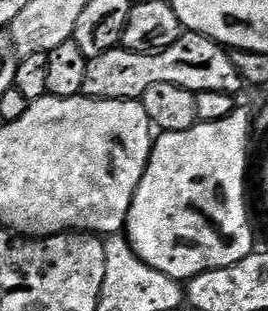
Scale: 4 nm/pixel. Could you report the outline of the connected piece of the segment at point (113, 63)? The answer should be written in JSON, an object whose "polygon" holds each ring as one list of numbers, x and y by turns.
{"polygon":[[185,31,174,43,161,53,135,53,123,47,106,51,106,55,89,57,86,80,82,83,83,96,99,101,135,101,143,98,154,83,174,83,174,87,186,87,194,94,202,91,222,91,239,94,245,81,231,62,231,52,214,39,195,31]]}

